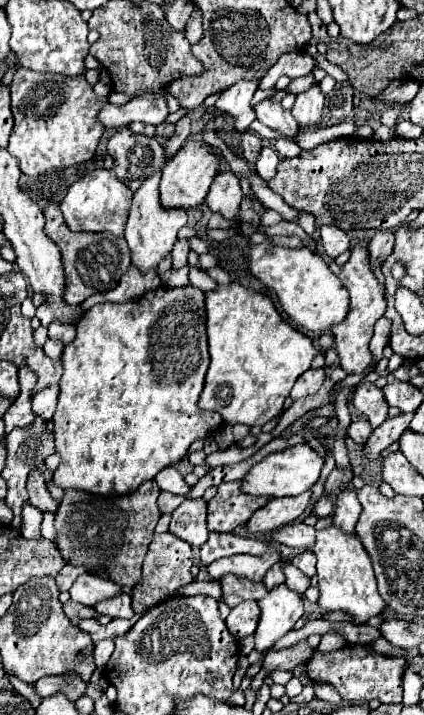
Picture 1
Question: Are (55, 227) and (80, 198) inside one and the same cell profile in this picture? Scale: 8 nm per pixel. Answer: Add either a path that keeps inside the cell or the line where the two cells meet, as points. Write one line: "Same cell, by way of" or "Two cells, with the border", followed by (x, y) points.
Two cells, with the border (61, 202), (60, 209), (62, 210), (64, 221), (72, 231), (85, 231), (92, 233), (108, 232), (112, 233), (114, 237), (124, 238)

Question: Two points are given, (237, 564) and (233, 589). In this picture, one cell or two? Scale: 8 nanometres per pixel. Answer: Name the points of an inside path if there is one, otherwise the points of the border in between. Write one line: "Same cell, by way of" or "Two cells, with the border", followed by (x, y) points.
Two cells, with the border (221, 580), (222, 577), (225, 576), (236, 576), (253, 581), (254, 583), (262, 582)

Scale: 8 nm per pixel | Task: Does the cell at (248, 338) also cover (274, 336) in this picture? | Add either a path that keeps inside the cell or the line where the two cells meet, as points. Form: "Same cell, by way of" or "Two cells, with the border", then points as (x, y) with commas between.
Same cell, by way of (261, 336)

